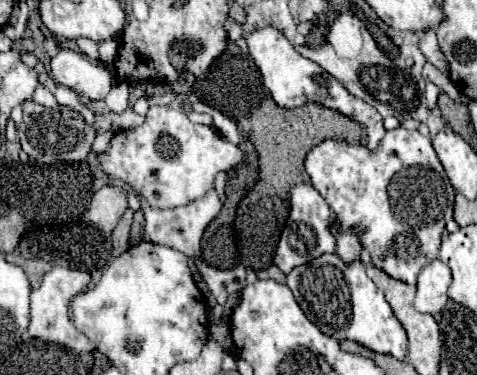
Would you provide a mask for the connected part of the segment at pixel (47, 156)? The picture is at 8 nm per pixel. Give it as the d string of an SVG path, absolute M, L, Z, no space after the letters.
M34 102L22 104L22 110L24 110L24 120L18 126L18 138L20 138L22 150L30 158L34 158L36 162L40 162L40 164L56 164L56 162L70 162L72 164L72 162L84 162L88 158L88 154L92 152L92 144L94 144L94 138L96 138L98 132L114 132L114 128L128 130L128 128L140 126L144 122L144 116L138 116L134 110L124 110L122 114L116 114L116 112L98 112L98 114L94 114L94 124L88 124L80 116L64 116L58 110L52 110L52 108L48 110L44 106L34 104Z

